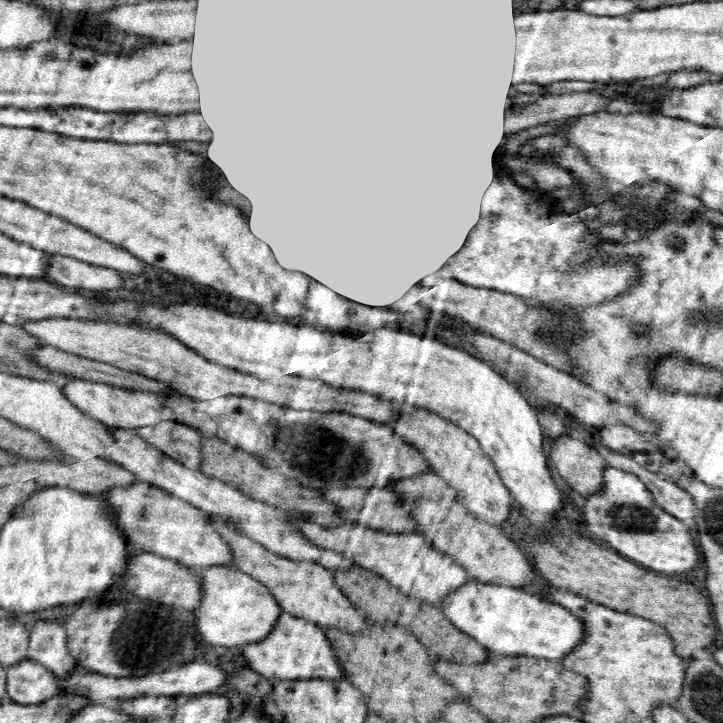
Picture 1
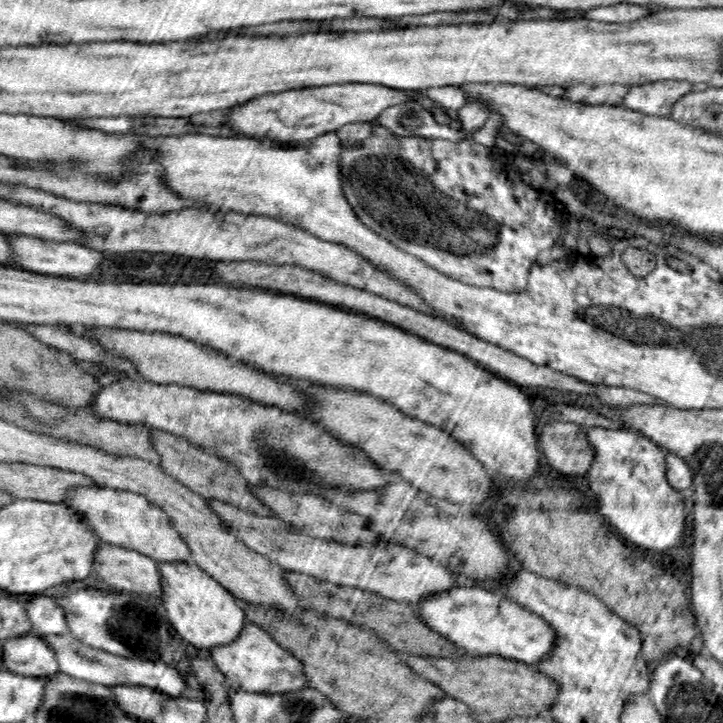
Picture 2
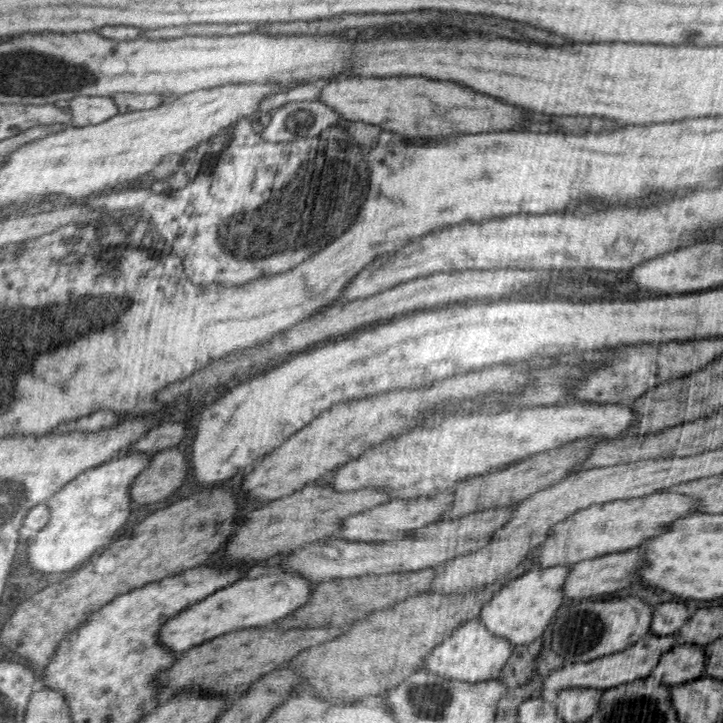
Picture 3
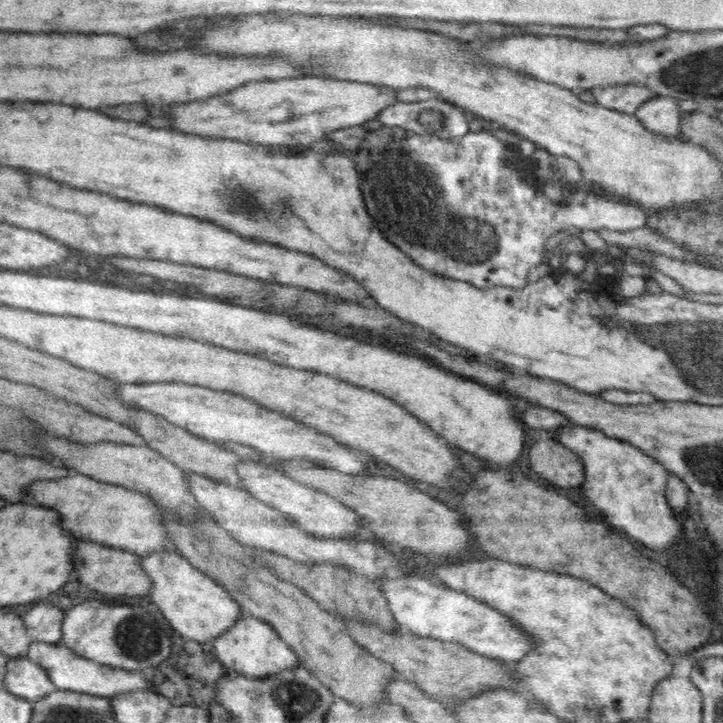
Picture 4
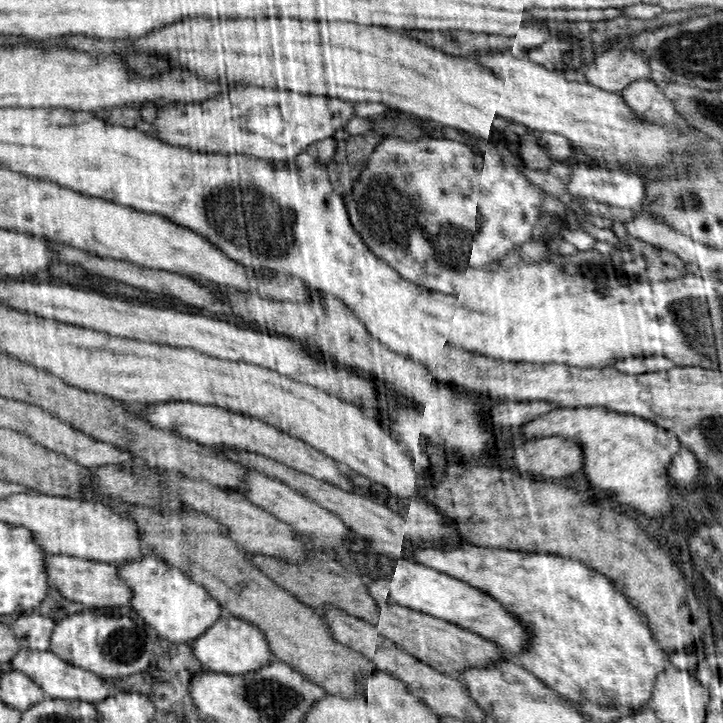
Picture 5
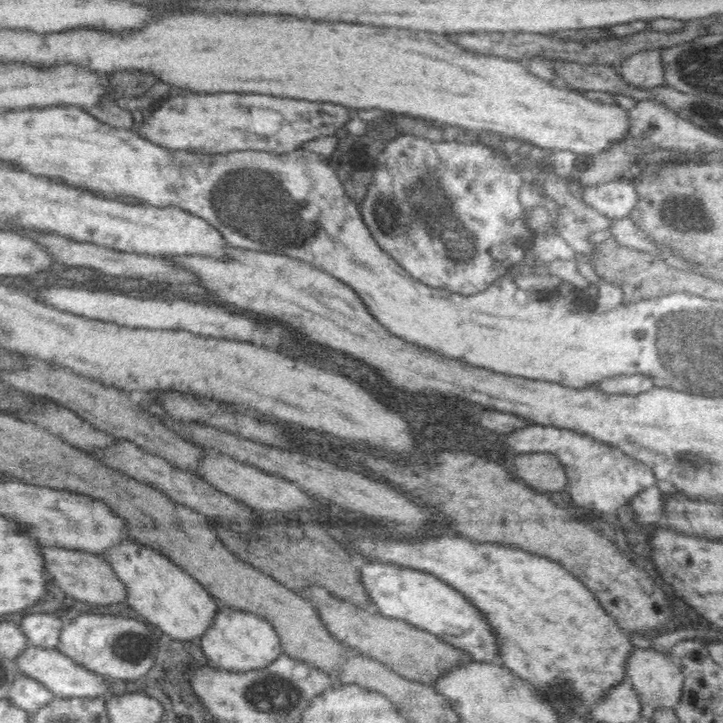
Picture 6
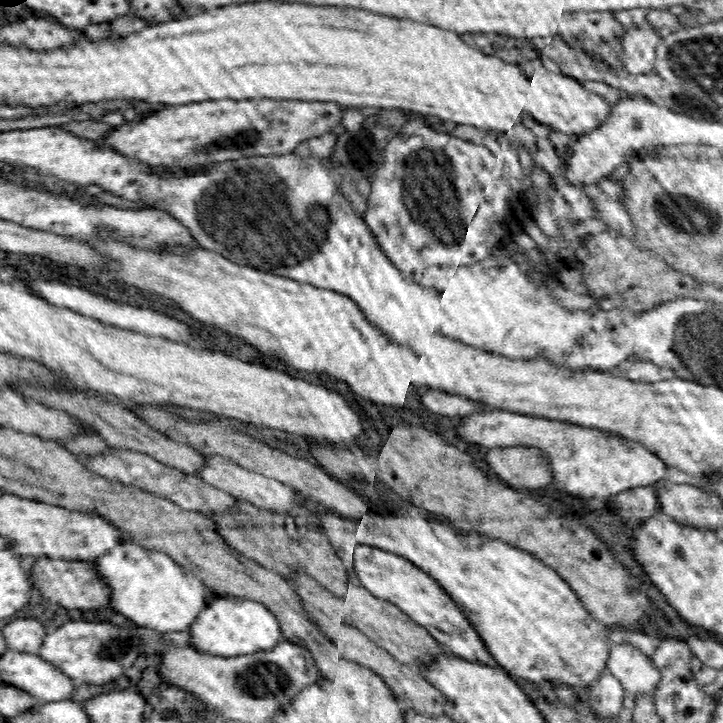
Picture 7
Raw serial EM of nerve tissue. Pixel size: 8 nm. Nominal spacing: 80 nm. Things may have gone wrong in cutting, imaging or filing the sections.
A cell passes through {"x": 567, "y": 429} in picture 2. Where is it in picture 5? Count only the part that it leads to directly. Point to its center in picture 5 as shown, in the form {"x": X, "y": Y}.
{"x": 548, "y": 457}

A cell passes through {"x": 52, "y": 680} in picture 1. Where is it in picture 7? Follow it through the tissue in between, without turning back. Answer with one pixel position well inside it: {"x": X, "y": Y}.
{"x": 8, "y": 701}

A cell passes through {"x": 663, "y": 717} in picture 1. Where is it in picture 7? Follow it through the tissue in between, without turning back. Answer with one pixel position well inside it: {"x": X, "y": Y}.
{"x": 636, "y": 672}

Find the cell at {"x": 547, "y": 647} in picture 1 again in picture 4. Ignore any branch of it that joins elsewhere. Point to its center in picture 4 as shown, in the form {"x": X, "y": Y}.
{"x": 439, "y": 612}

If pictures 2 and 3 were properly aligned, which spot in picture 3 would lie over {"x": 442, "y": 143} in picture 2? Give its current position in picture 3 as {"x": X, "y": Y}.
{"x": 268, "y": 147}

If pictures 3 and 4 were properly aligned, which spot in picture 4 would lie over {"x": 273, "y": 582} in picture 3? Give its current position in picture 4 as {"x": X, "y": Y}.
{"x": 429, "y": 594}

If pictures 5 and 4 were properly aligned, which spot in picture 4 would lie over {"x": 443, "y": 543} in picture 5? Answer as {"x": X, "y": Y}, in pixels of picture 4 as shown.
{"x": 446, "y": 546}

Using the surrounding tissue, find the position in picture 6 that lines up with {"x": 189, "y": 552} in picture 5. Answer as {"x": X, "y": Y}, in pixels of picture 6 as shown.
{"x": 181, "y": 546}

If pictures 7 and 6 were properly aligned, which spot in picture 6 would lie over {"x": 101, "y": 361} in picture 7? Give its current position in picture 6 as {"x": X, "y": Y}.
{"x": 112, "y": 358}

